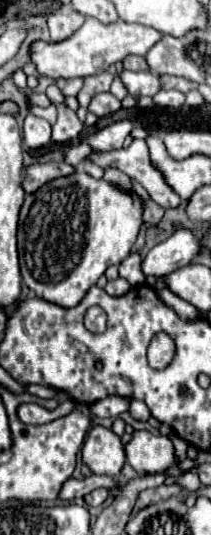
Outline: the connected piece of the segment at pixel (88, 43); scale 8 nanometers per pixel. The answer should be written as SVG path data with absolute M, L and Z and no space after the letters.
M87 17L85 23L67 39L59 43L51 41L33 41L29 45L29 59L35 65L37 73L51 79L73 79L73 77L89 77L109 69L109 65L123 61L127 55L145 55L157 41L161 33L153 27L145 27L141 23L99 23L97 19Z

